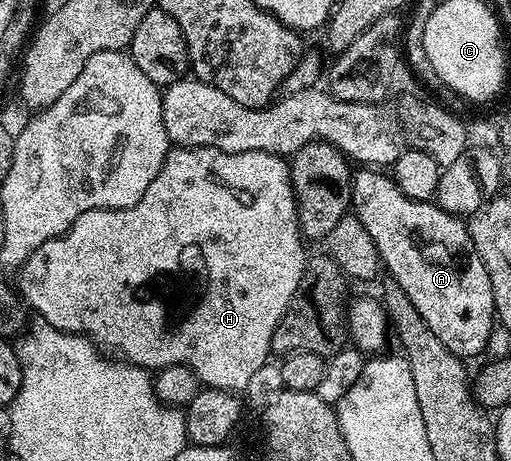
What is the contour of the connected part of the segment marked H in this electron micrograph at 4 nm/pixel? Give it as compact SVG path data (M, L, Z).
M173 146L158 177L154 177L154 181L150 181L150 189L142 193L142 201L129 207L95 207L93 211L82 213L68 231L42 244L19 268L18 291L27 306L32 306L40 314L37 316L43 322L54 325L60 331L87 335L97 347L121 360L149 369L182 365L191 369L204 387L244 393L252 378L263 369L268 355L273 354L274 329L278 329L278 321L282 321L294 293L305 282L304 246L306 243L300 233L296 194L287 158L261 151L226 153L213 147Z

